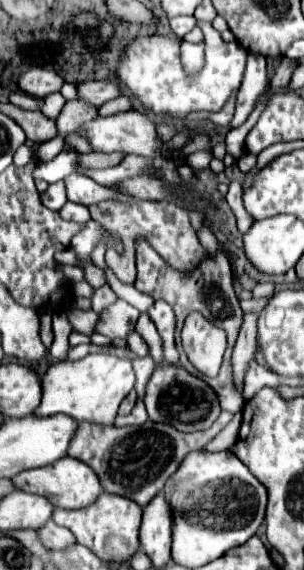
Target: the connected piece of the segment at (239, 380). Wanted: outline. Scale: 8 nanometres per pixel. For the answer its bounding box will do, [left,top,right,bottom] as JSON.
[231,314,257,392]

